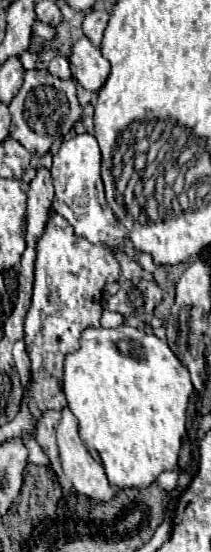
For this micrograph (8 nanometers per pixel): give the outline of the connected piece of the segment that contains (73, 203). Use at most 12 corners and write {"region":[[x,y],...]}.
{"region":[[92,134],[66,140],[52,164],[54,212],[110,250],[128,230],[104,198]]}

